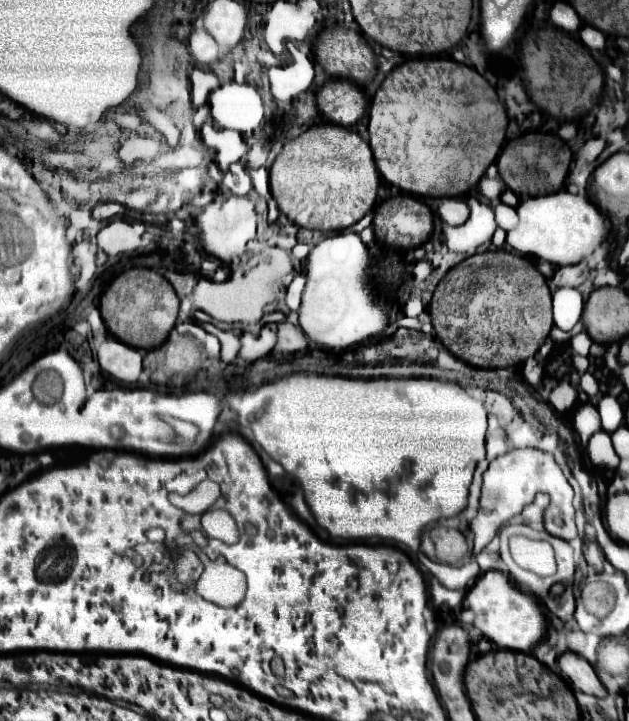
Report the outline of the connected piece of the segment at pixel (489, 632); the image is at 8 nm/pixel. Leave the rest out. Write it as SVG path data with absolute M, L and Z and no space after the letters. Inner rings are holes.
M504 571L484 573L476 581L476 585L466 593L464 603L468 605L468 609L472 609L476 613L474 627L478 627L500 649L532 655L534 647L546 637L548 621L546 621L544 609L540 607L540 603L536 601L534 595L518 589Z

